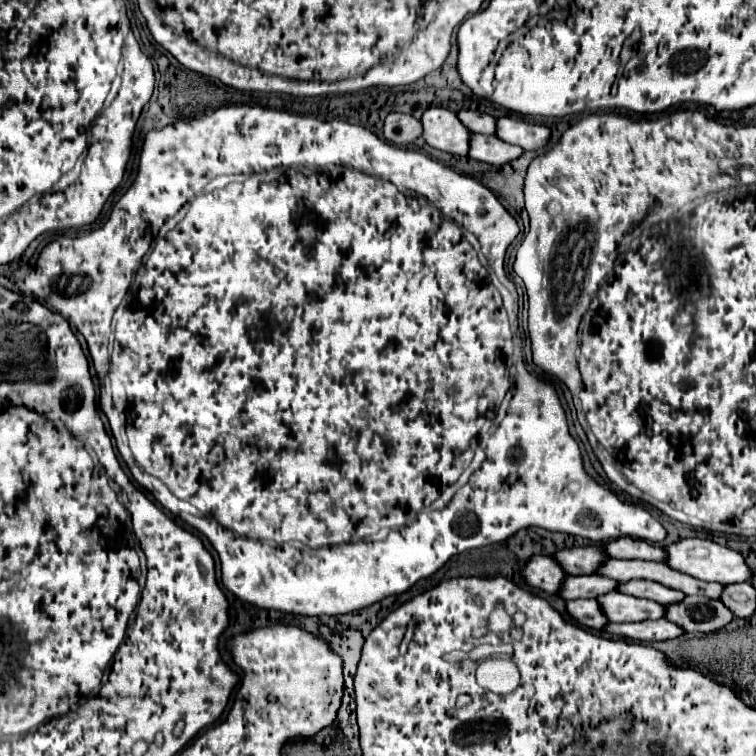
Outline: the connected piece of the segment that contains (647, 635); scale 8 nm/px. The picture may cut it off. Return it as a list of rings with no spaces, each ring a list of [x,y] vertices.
[[[665,618],[661,620],[645,620],[645,622],[631,622],[631,624],[607,624],[605,628],[611,634],[619,634],[625,638],[633,638],[639,642],[655,642],[655,640],[671,640],[683,636],[685,630],[675,622]]]

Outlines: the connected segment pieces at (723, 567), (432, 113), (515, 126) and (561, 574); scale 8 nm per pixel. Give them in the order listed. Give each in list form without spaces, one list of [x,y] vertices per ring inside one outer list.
[[[685,538],[681,542],[675,542],[667,546],[671,568],[679,568],[681,572],[687,572],[689,576],[695,576],[705,582],[719,582],[719,584],[737,584],[737,582],[749,582],[751,580],[751,570],[743,562],[743,556],[731,548],[725,548],[717,542],[711,540],[701,540],[701,538]]]
[[[429,108],[423,114],[421,122],[423,138],[429,146],[457,156],[469,154],[471,132],[465,128],[465,124],[457,118],[455,112],[447,108]]]
[[[499,118],[497,136],[503,142],[521,146],[523,150],[539,150],[539,148],[543,148],[549,142],[551,130],[547,126],[529,124],[529,122],[523,122],[523,120]]]
[[[533,556],[531,562],[521,570],[521,574],[529,586],[545,590],[549,594],[559,594],[567,578],[563,566],[551,556]]]

